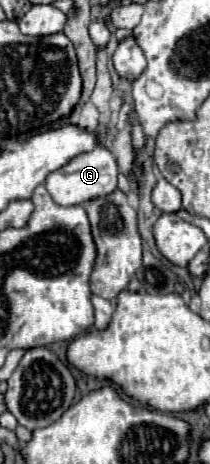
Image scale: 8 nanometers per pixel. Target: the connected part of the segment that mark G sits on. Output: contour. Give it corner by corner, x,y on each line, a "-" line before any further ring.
97,146
91,152
79,154
77,158
73,158
63,168
51,172
45,180
45,188
51,194
51,198
61,206
85,204
91,198
107,196
117,188
117,162
115,162
115,156
103,146

